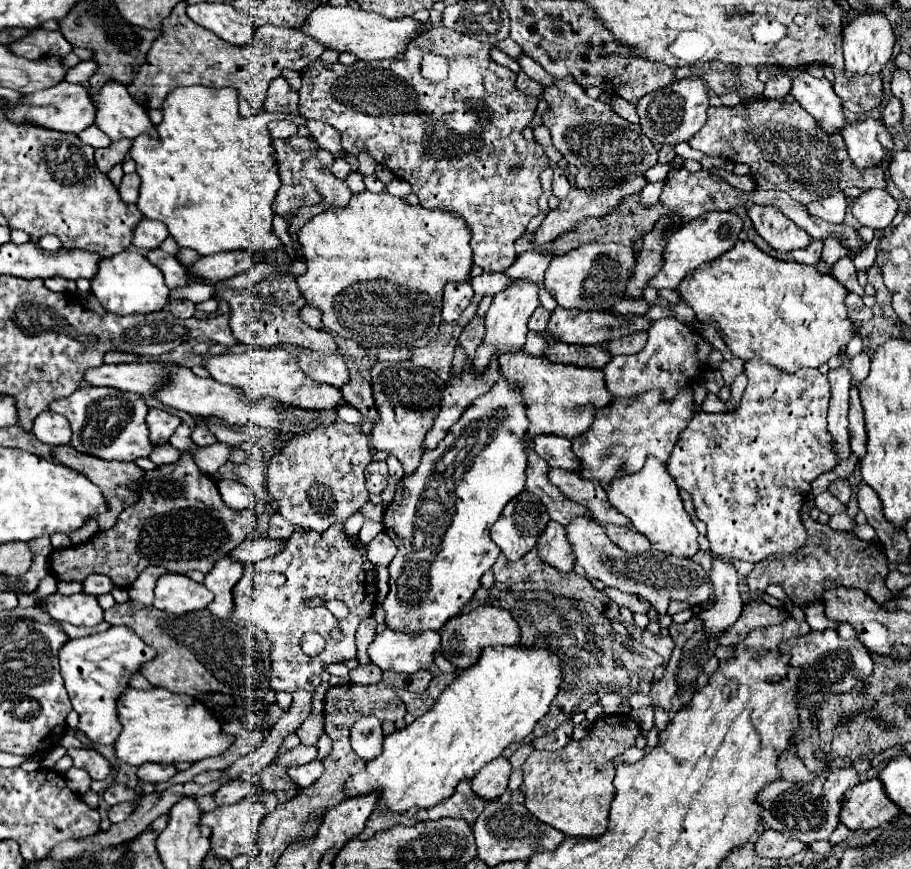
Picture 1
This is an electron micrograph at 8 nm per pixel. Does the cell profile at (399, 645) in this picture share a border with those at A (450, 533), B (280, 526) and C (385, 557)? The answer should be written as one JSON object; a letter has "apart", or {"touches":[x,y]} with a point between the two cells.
{"A":{"touches":[407,633]},"B":"apart","C":"apart"}

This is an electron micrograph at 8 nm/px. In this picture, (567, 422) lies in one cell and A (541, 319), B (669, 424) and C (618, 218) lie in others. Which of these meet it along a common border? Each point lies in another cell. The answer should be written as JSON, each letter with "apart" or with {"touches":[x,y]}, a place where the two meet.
{"A":"apart","B":{"touches":[593,419]},"C":"apart"}

